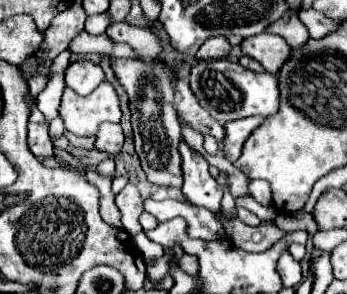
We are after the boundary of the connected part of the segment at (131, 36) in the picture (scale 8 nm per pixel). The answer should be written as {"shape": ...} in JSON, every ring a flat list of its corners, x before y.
{"shape":[[117,22,117,24,111,24,105,30,105,34,111,42,129,44,137,54,141,54,145,58,155,58,163,52,161,36,155,30,143,30,143,28,131,26,127,22]]}

